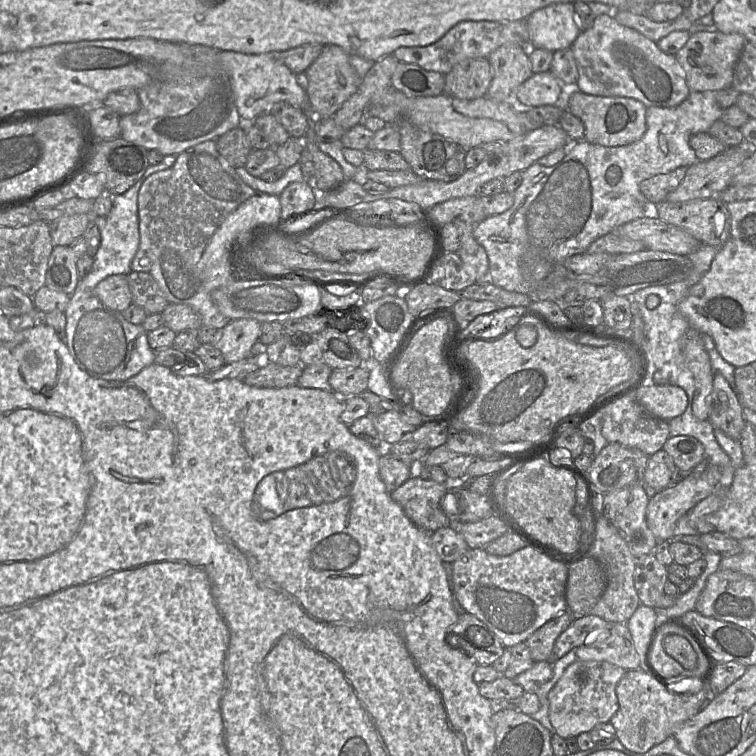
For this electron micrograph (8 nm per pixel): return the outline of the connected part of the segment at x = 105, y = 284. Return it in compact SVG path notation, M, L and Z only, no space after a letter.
M110 275L101 280L94 289L95 296L107 307L122 312L132 302L127 275Z

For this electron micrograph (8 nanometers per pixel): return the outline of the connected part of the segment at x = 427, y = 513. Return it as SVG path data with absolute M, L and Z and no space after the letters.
M413 474L390 495L417 527L433 533L439 528L452 525L440 507L440 500L448 485Z

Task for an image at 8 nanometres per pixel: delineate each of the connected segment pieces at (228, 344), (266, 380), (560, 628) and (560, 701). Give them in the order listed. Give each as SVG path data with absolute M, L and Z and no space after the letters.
M255 319L230 320L222 329L216 348L226 363L240 361L249 356L251 347L259 340L261 323Z
M270 362L248 374L244 382L252 387L283 388L296 385L303 371L303 365L281 366Z
M565 611L537 629L527 640L531 658L534 662L547 661L551 656L558 636L573 622L575 616Z
M576 659L548 693L549 719L556 734L564 739L589 733L596 725L610 722L619 709L616 686L626 670L609 662Z

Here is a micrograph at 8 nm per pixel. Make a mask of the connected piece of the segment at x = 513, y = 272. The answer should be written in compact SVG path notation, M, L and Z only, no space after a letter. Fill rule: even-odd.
M717 91L690 92L688 97L677 106L669 108L655 106L647 107L646 132L639 140L631 144L616 147L606 147L589 143L586 140L572 142L572 144L567 147L567 154L565 157L557 164L553 166L545 166L536 162L526 170L522 171L522 183L513 193L514 203L511 208L501 214L487 216L483 221L477 225L474 225L472 234L476 241L485 249L489 260L488 281L490 281L495 286L503 288L507 291L531 295L531 291L535 290L539 284L551 273L551 268L554 264L562 263L565 259L573 255L586 253L586 250L590 244L596 241L598 238L610 233L623 224L638 218L642 218L648 213L654 212L654 206L656 204L649 202L645 198L643 193L640 191L640 183L643 180L651 178L655 175L669 173L679 167L684 166L688 168L698 161L695 151L689 145L689 138L696 133L708 133L711 125L716 120L720 119L721 111L723 109L717 103L716 94ZM611 166L617 166L621 169L621 178L615 185L610 185L606 180L607 171Z

